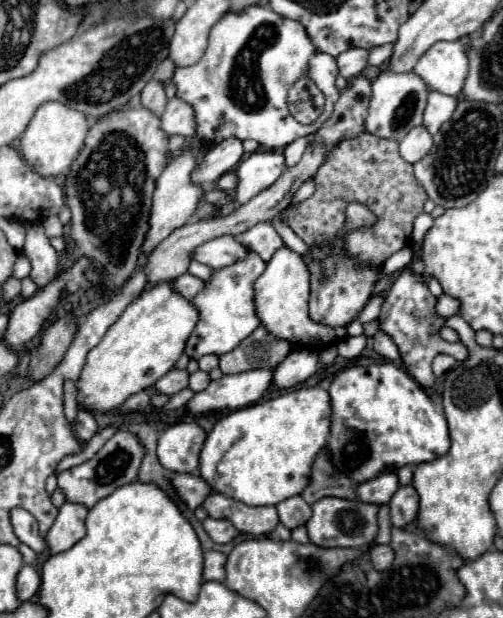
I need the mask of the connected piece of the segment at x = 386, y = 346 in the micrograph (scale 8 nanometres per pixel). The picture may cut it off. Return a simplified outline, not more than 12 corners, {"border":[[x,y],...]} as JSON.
{"border":[[379,331],[375,351],[389,361],[399,361],[397,345]]}

